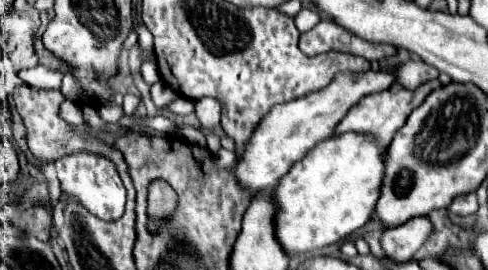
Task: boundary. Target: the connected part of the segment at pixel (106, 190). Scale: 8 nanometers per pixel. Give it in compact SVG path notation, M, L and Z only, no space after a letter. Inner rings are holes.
M73 152L55 163L62 195L75 197L89 212L103 220L117 220L125 210L125 188L119 172L107 156L97 156L93 152Z

